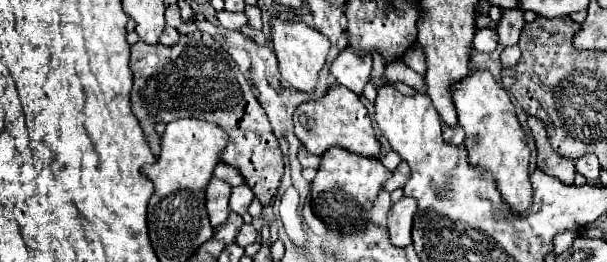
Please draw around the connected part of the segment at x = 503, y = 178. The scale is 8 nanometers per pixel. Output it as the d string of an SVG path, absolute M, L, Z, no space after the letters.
M473 68L469 76L451 86L451 98L457 110L459 126L465 130L469 162L489 170L495 176L497 188L501 188L501 194L511 210L527 210L533 196L529 182L529 146L509 94L495 82L487 68Z

